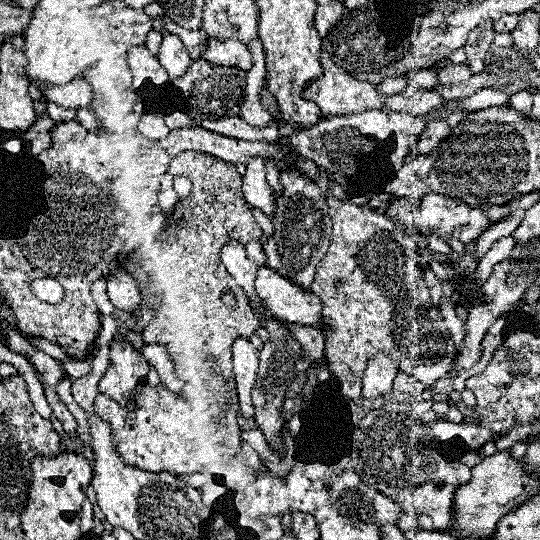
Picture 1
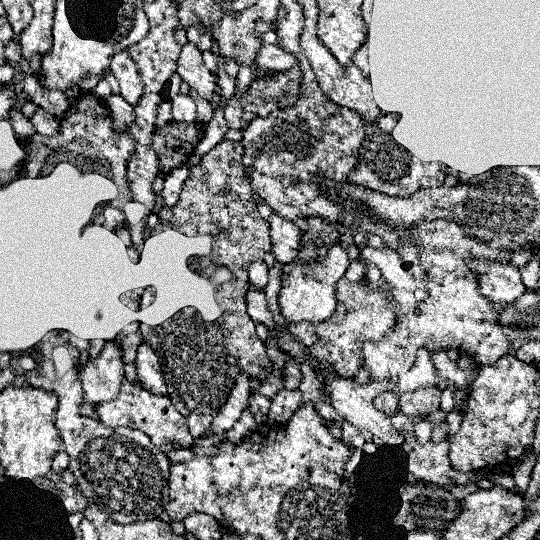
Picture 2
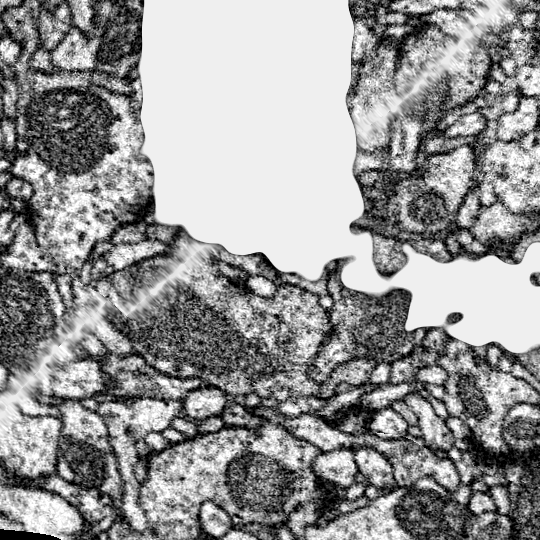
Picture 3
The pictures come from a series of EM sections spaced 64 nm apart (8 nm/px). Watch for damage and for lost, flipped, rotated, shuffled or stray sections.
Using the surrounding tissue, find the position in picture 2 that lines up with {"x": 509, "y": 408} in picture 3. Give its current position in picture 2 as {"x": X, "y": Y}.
{"x": 241, "y": 5}

